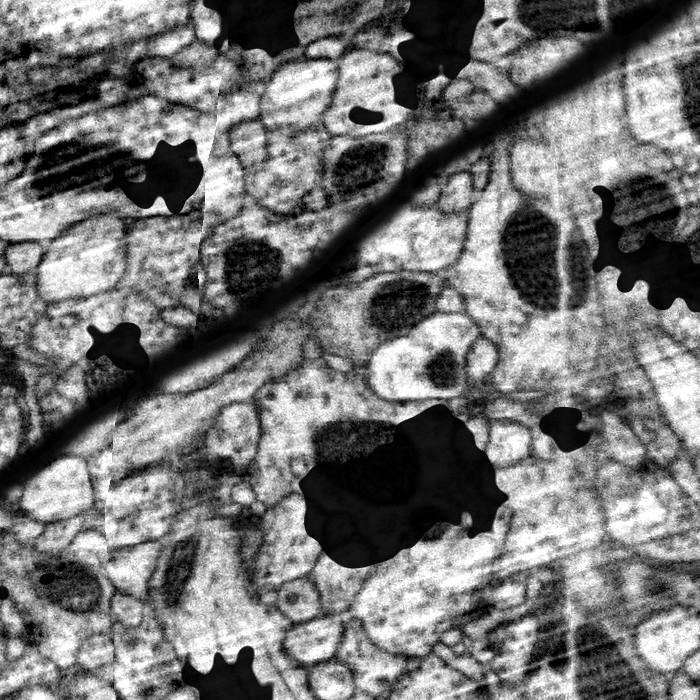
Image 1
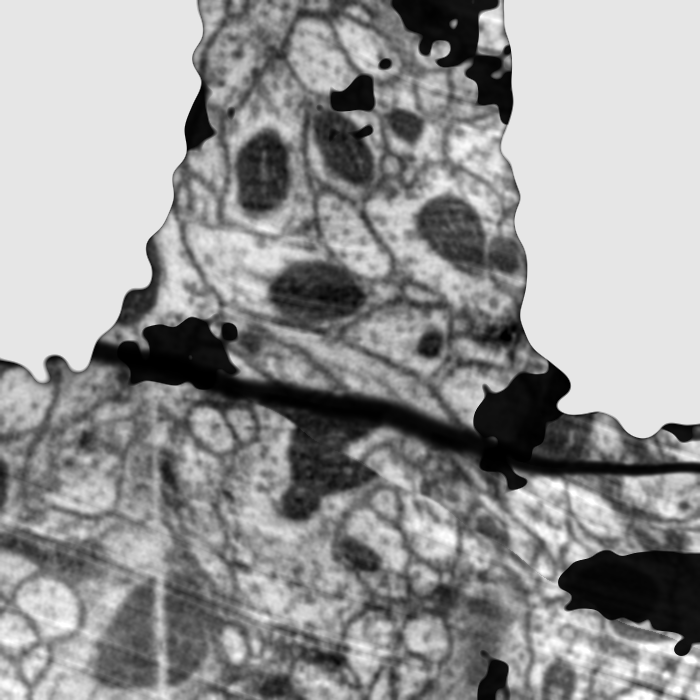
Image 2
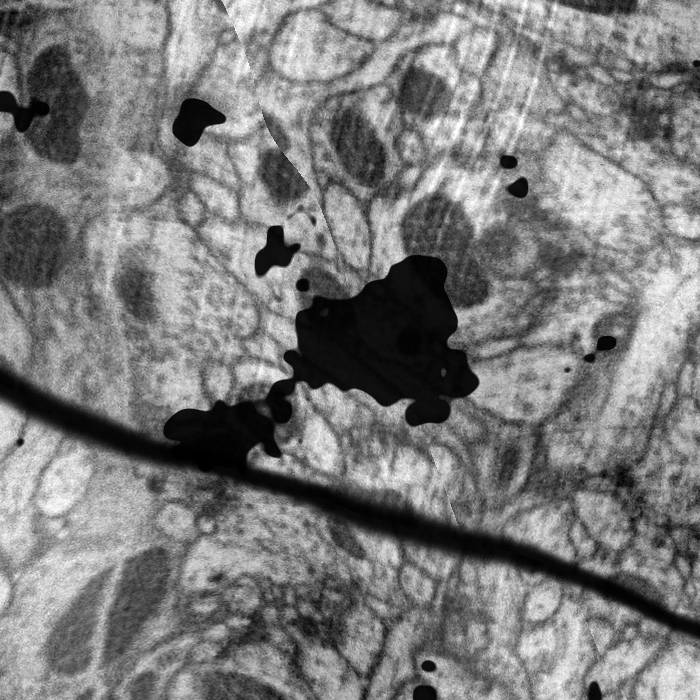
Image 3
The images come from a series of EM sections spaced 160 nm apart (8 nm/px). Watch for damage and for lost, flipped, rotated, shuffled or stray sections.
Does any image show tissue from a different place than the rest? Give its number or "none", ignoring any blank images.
none

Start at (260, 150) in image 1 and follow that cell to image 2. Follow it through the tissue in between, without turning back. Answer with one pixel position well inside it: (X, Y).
(433, 90)

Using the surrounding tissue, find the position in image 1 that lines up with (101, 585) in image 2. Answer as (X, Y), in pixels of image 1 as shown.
(624, 605)

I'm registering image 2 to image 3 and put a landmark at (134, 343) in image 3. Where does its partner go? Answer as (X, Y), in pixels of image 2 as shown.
(120, 328)

